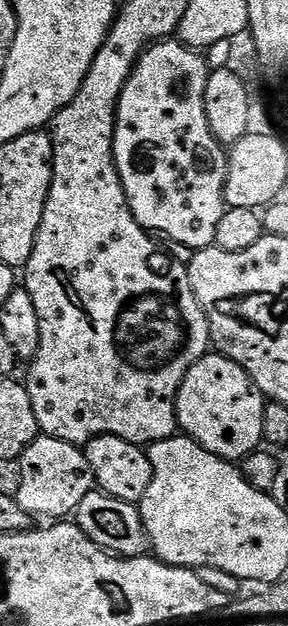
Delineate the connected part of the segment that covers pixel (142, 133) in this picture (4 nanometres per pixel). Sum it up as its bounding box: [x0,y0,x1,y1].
[112,41,228,252]

